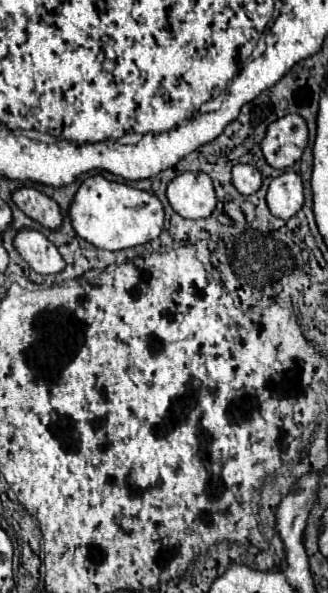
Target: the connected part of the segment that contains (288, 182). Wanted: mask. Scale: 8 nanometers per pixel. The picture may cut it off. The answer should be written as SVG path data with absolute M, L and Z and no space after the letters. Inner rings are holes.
M294 171L282 173L280 177L272 179L268 187L268 209L274 217L290 219L296 215L304 205L304 193L302 193L302 181Z

